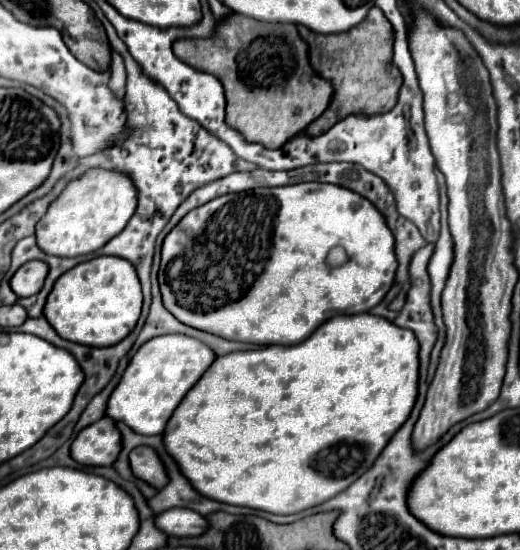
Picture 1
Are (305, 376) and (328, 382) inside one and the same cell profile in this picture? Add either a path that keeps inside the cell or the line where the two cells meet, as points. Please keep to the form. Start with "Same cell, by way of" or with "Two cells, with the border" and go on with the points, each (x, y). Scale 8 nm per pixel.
Same cell, by way of (320, 373)

